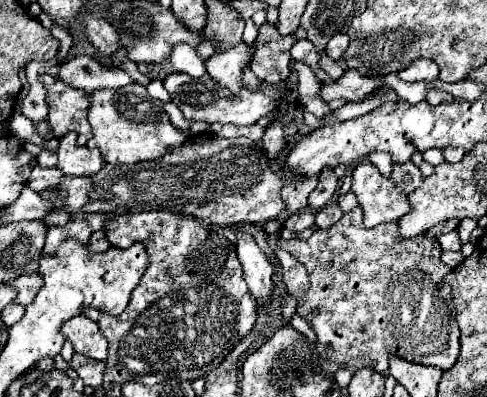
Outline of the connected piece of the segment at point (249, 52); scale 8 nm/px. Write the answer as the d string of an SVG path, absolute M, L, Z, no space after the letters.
M239 43L237 47L233 47L229 51L215 53L213 57L207 59L207 73L217 83L227 87L231 93L239 93L243 71L245 71L245 67L249 67L249 63L253 59L253 51L255 51L255 45Z

